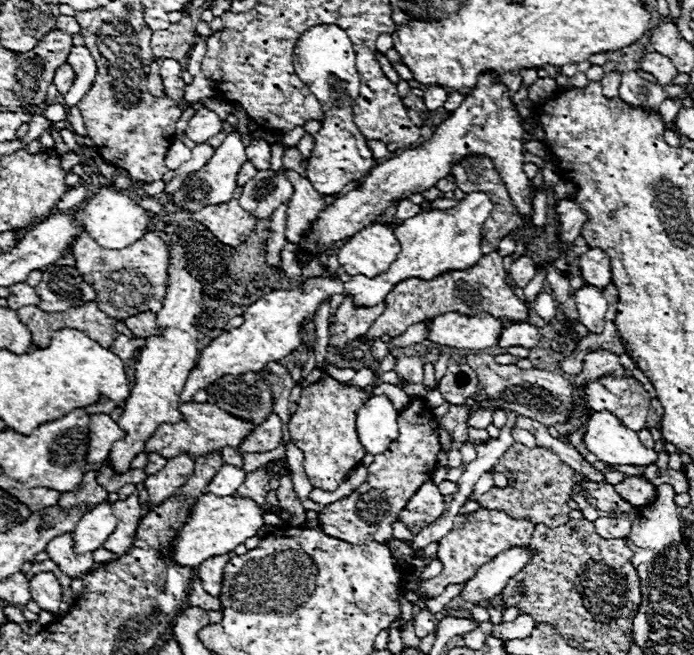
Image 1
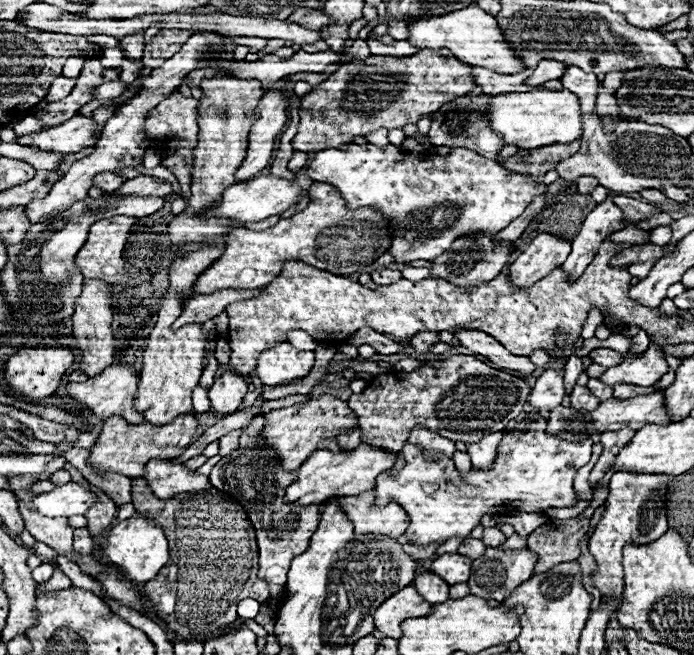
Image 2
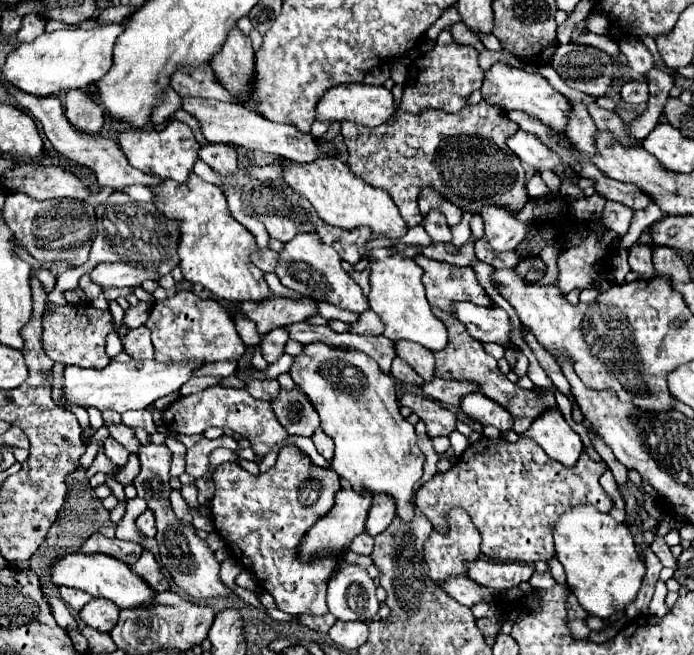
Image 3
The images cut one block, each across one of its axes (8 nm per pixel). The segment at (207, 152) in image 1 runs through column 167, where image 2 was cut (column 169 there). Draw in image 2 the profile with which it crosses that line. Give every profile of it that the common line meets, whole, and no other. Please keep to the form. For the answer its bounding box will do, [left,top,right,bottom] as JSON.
[112,176,172,198]

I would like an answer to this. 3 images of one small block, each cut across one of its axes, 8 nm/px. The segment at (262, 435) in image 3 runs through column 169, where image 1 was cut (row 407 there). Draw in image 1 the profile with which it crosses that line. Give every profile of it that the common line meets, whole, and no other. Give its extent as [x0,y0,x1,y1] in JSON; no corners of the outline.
[318,398,440,544]

